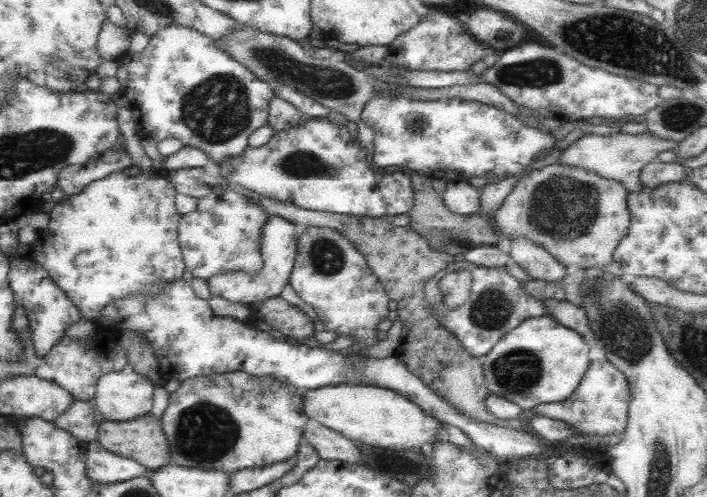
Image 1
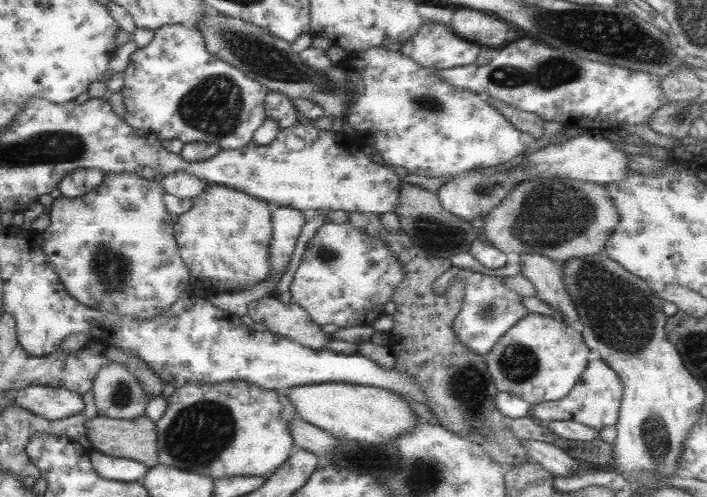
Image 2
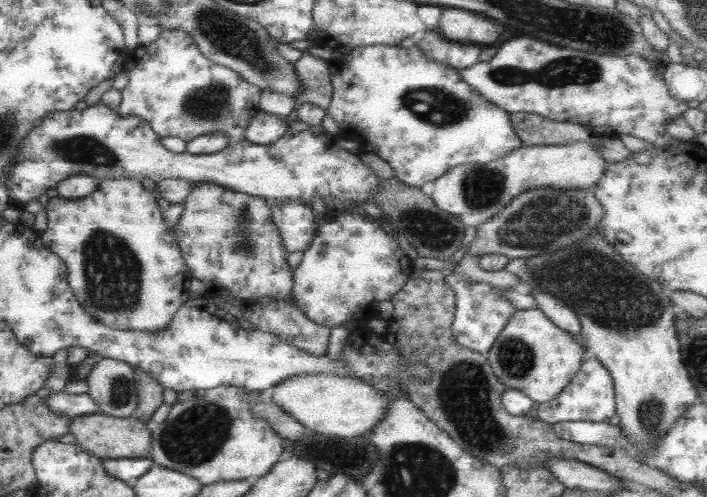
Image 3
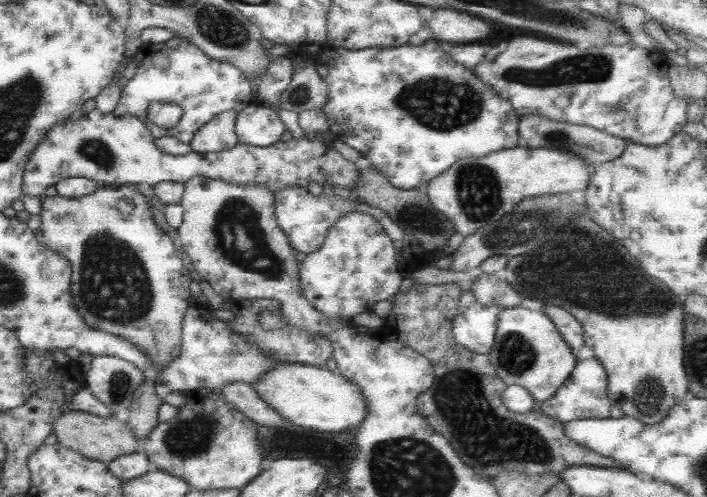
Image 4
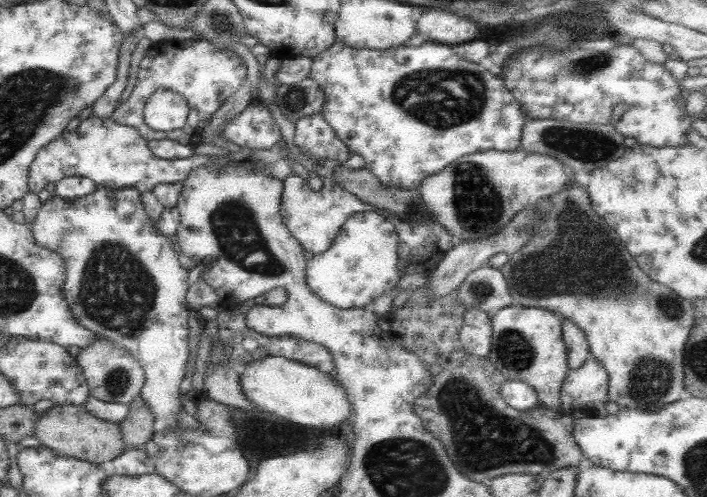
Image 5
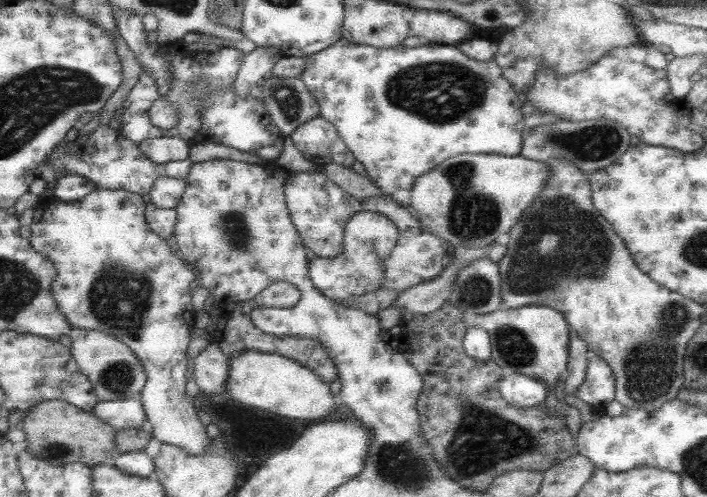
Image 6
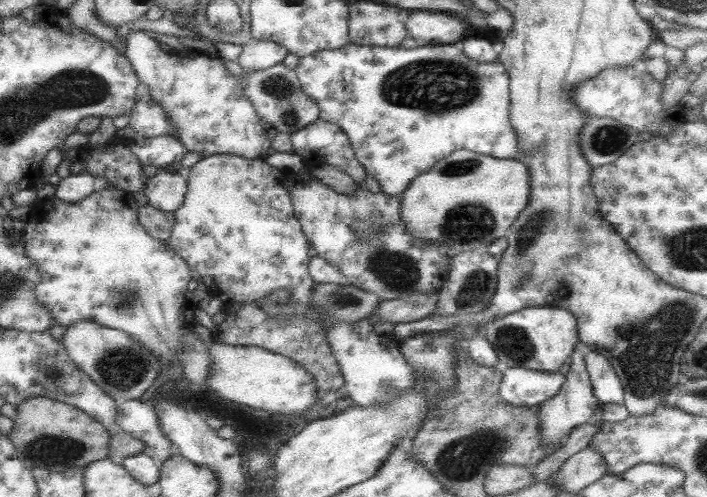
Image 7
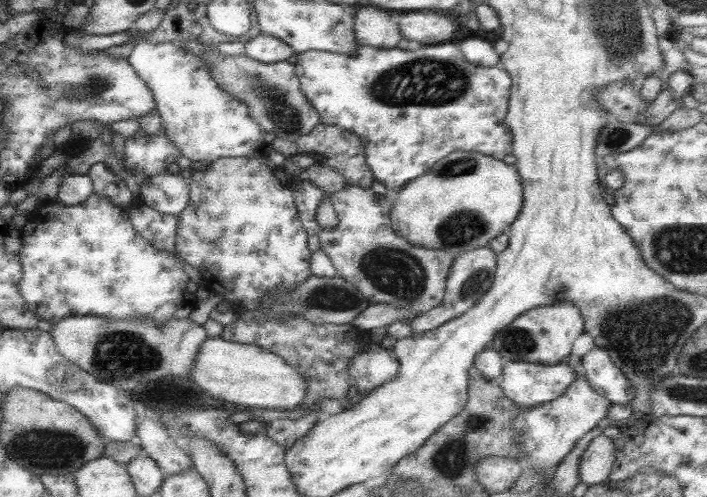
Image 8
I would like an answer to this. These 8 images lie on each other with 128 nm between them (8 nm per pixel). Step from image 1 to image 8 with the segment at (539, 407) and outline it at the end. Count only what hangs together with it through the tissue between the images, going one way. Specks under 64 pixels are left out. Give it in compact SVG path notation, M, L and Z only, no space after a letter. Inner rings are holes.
M593 346L589 352L584 354L581 358L581 370L584 370L585 381L591 386L599 396L606 398L612 404L621 405L627 404L632 399L632 391L630 385L627 383L625 376L621 374L621 370L611 362L609 355L603 348Z

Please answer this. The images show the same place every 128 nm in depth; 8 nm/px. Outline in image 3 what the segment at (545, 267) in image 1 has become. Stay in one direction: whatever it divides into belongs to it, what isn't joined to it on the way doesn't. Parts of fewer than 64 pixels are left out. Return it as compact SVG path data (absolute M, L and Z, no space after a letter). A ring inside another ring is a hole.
M535 288L531 291L537 309L549 318L550 322L557 325L560 329L569 331L569 334L577 336L580 334L579 320L565 304L561 304L557 297L549 296L545 289Z

